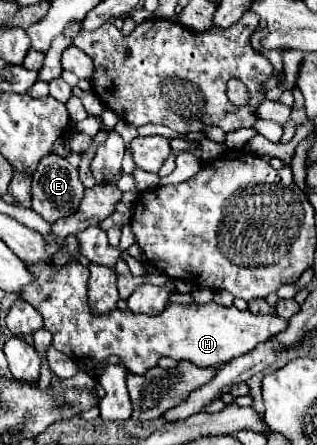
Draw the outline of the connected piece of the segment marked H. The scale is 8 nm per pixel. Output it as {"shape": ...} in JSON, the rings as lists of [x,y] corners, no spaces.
{"shape":[[[35,263],[31,265],[31,271],[35,273],[37,281],[23,287],[19,293],[21,299],[29,301],[41,315],[43,315],[43,327],[53,333],[53,347],[61,353],[65,353],[71,359],[99,359],[105,361],[109,357],[121,359],[131,373],[145,373],[147,369],[155,367],[159,357],[173,357],[177,361],[187,359],[193,361],[199,367],[213,367],[219,369],[223,363],[229,363],[231,359],[255,349],[259,343],[265,343],[273,339],[275,335],[283,333],[287,329],[287,319],[279,319],[279,315],[255,315],[249,309],[239,311],[237,307],[221,307],[217,303],[207,303],[207,305],[177,305],[169,303],[161,315],[143,315],[143,313],[133,313],[129,309],[119,311],[113,309],[111,313],[105,315],[93,315],[87,307],[87,279],[89,279],[89,269],[83,267],[81,263],[67,263],[63,267],[51,267],[45,263]]]}

